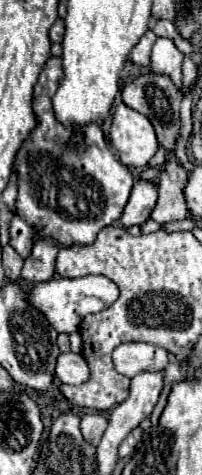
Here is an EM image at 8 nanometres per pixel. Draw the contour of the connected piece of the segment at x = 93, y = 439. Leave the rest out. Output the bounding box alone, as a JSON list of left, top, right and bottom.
[82,414,108,446]

